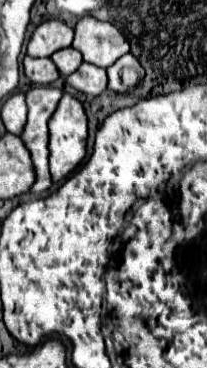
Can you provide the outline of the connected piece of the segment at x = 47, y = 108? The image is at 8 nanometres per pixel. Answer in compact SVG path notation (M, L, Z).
M32 87L26 93L28 103L28 123L22 131L22 141L32 153L32 163L36 169L36 183L32 185L32 193L44 193L52 187L52 175L50 175L50 151L48 151L48 121L54 115L58 107L58 99L62 99L64 91L56 87Z

